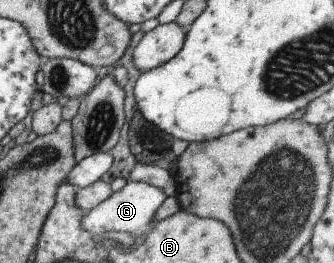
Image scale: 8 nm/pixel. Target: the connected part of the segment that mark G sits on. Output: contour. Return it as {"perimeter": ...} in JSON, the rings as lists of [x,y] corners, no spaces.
{"perimeter":[[[126,181],[120,190],[113,192],[94,208],[83,212],[82,218],[80,218],[80,228],[83,228],[89,235],[102,236],[106,232],[128,232],[133,235],[134,232],[142,230],[148,224],[166,197],[160,187],[146,182]]]}

